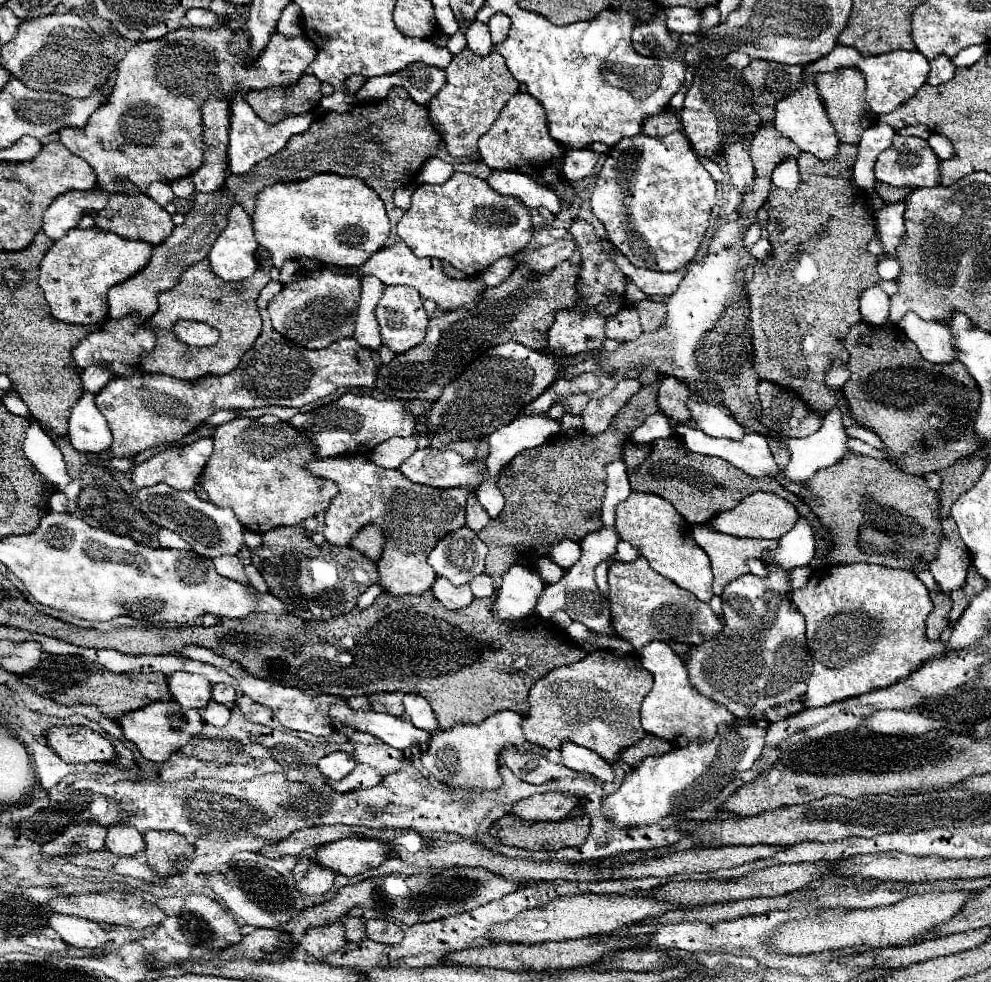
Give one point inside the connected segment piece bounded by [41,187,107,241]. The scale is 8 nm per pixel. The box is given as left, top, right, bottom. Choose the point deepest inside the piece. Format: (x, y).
(65, 212)

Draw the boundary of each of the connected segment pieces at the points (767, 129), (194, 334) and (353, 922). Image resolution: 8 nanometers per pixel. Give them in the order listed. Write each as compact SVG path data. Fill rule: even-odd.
M773 121L763 123L753 133L749 151L751 151L751 159L755 165L755 189L751 193L747 193L747 197L741 199L741 205L739 205L741 213L757 213L759 207L769 197L773 169L789 157L797 159L801 153L801 149L793 141L789 141L785 135L777 133Z
M177 321L175 325L175 337L179 337L179 341L187 343L187 345L199 345L199 347L207 347L207 345L215 345L215 341L219 339L219 331L211 329L209 325L203 323L195 323L195 321Z
M347 915L347 917L343 917L343 925L345 925L345 937L347 937L347 941L359 943L359 941L365 939L365 923L361 919Z

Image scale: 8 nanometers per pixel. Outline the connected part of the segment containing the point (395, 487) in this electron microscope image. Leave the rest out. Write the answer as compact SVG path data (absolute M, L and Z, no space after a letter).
M331 457L309 463L309 471L337 483L339 493L325 511L325 539L331 545L349 545L351 537L363 525L379 525L385 535L385 553L377 569L379 585L391 595L419 595L431 589L435 571L427 563L427 555L435 543L465 525L467 489L431 489L415 485L399 469L385 469L365 457Z

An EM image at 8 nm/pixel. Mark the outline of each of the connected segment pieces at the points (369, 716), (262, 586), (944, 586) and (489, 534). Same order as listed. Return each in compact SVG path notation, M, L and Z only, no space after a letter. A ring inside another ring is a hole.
M339 705L339 709L331 709L335 713L335 721L343 721L345 727L353 727L359 731L373 733L383 743L395 747L395 749L407 749L413 745L419 745L421 749L427 749L431 741L431 733L415 729L407 719L391 717L375 711L355 711L349 705Z
M247 565L245 567L245 575L247 575L247 581L257 589L257 591L261 591L261 593L269 593L269 589L267 589L267 583L263 581L263 577L261 577L261 573L253 567L253 565Z
M951 517L943 521L943 533L945 533L945 537L941 539L937 557L931 561L929 571L933 573L933 577L935 577L935 581L939 583L941 591L943 591L943 593L951 593L951 591L957 591L957 589L963 587L965 577L967 577L967 567L971 565L971 557L969 557L969 553L967 553L967 547L963 545L963 541L961 541L961 537L959 537L959 531L955 529L955 521L951 521Z
M657 371L657 379L651 385L641 385L639 393L635 393L627 405L615 413L613 425L609 425L601 435L591 437L585 431L579 431L575 437L555 435L541 447L525 449L509 463L507 475L497 483L505 497L505 509L477 533L489 547L485 573L495 581L495 589L501 587L501 577L509 567L523 563L523 553L549 557L555 543L563 539L581 543L585 535L603 527L599 509L607 487L605 467L621 459L627 433L659 411L655 405L659 383L661 371Z

